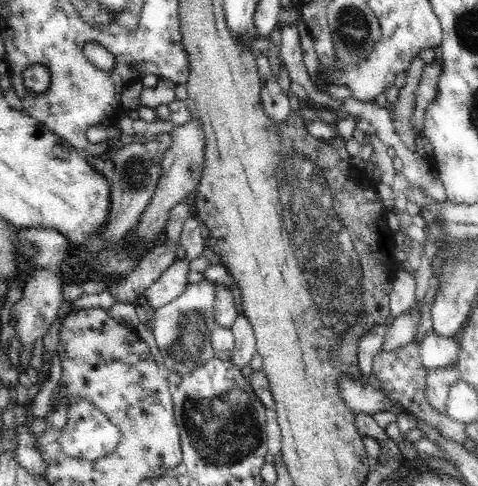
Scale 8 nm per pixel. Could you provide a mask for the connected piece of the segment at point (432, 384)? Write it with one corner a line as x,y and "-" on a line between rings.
459,368
438,369
438,371
427,371
427,391
428,402
443,415
446,414
446,401
450,387
459,380

